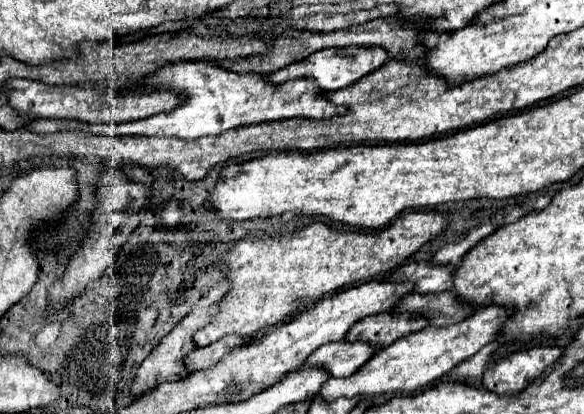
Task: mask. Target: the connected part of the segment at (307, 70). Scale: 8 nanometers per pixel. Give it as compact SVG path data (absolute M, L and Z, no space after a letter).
M347 46L347 48L327 48L323 52L315 52L313 56L307 56L305 60L301 60L301 64L291 64L289 68L283 68L281 72L273 72L267 74L269 80L273 82L285 82L285 80L293 80L293 78L301 78L301 76L311 76L319 82L319 86L327 92L333 90L341 90L345 86L351 86L355 82L359 82L361 78L365 78L367 74L375 72L377 68L381 68L387 62L389 54L385 48L367 48L367 46Z

